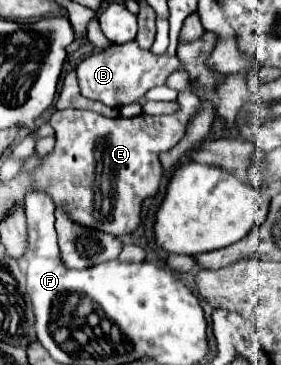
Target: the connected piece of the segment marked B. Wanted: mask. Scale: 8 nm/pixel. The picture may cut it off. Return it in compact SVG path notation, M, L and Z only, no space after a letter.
M135 41L123 43L123 45L111 45L105 51L93 53L91 57L83 59L75 73L79 79L81 95L87 99L97 99L109 107L123 107L129 103L137 103L143 93L157 85L165 85L169 73L183 69L177 57L169 55L153 55L151 51L141 49Z

